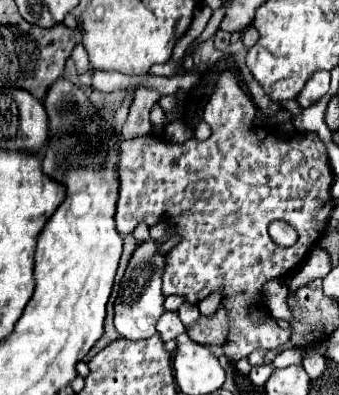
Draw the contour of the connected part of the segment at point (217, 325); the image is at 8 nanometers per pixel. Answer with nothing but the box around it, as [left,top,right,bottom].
[187,307,229,345]

